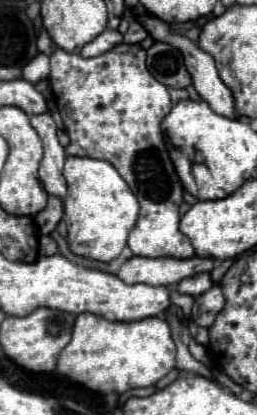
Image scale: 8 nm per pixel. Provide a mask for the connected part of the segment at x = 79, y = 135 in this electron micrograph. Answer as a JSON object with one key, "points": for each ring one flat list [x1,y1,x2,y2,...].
{"points":[[121,43,111,51,85,59,57,49,51,55,49,85,57,99,57,109,71,139,67,155,109,161,135,193,141,211,129,235,129,249,143,257,191,259,195,249,179,231,179,205,183,185,173,169,161,133,161,119,171,111,169,91,145,65,141,45]]}

